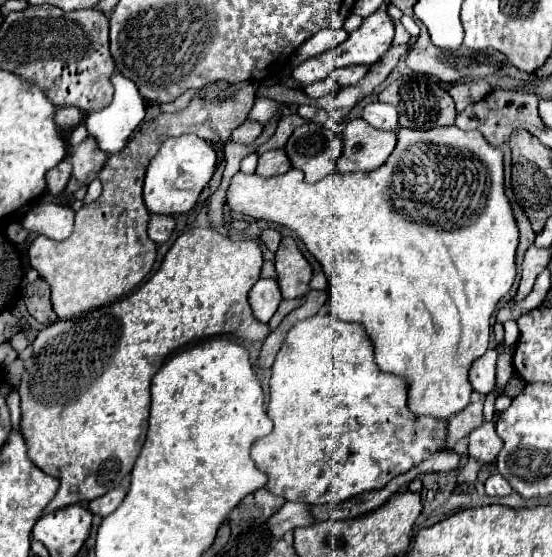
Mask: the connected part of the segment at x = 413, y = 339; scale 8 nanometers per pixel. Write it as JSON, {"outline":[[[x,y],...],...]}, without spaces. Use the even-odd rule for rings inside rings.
{"outline":[[[457,126],[433,128],[433,130],[401,128],[397,136],[399,136],[397,148],[389,156],[389,160],[373,172],[353,172],[353,174],[333,172],[315,184],[305,182],[303,172],[295,168],[291,168],[287,174],[271,176],[271,178],[237,172],[227,192],[227,204],[231,210],[243,212],[251,218],[283,224],[291,228],[293,232],[297,232],[297,236],[305,242],[309,252],[319,260],[323,272],[327,274],[327,281],[331,286],[329,302],[327,302],[329,314],[343,322],[357,322],[365,328],[369,340],[373,342],[375,364],[379,372],[393,374],[407,382],[407,400],[409,400],[409,410],[413,414],[433,416],[437,420],[449,420],[469,404],[469,396],[473,392],[469,384],[469,368],[473,360],[479,358],[489,348],[491,316],[497,308],[497,302],[501,300],[501,296],[509,292],[515,280],[515,250],[517,250],[517,240],[519,240],[517,224],[515,224],[509,200],[503,190],[503,152],[487,144],[481,132],[475,132],[475,130],[465,132],[465,130],[459,130]]]}

